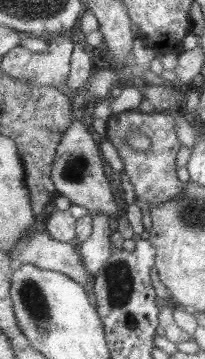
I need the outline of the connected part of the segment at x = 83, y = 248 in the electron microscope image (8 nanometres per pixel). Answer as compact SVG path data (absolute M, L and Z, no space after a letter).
M107 214L91 215L91 234L79 247L80 259L86 267L89 276L95 277L99 269L102 269L107 257L114 250L112 243L109 243L109 233L114 227L109 227L109 216Z

